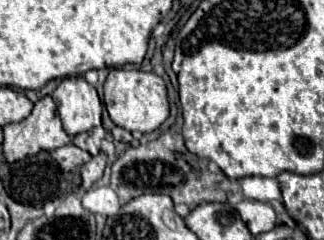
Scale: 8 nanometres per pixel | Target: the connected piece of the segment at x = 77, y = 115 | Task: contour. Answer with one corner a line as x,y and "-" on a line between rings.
83,76
63,78
51,94
65,132
73,138
102,124
103,103
97,90

